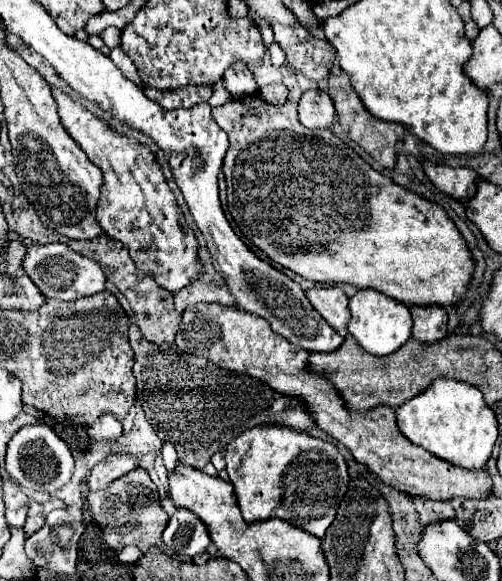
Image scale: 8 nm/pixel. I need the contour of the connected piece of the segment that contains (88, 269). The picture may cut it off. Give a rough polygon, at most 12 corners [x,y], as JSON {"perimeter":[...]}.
{"perimeter":[[61,242],[29,246],[23,268],[45,298],[105,290],[95,260]]}

